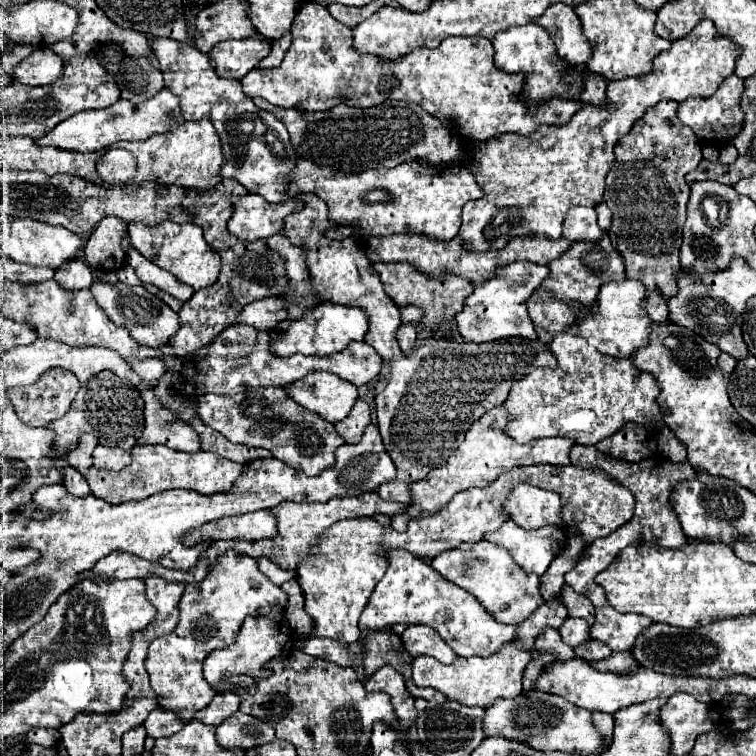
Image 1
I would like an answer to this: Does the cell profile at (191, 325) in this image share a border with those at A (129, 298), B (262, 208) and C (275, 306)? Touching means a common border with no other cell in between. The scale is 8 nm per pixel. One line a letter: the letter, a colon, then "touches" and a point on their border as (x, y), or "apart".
A: touches (178, 327)
B: touches (238, 238)
C: touches (256, 300)

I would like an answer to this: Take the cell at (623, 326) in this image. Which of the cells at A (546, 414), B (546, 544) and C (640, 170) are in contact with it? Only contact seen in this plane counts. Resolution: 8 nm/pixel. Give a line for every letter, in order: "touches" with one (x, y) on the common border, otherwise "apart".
A: touches (594, 346)
B: apart
C: touches (644, 298)

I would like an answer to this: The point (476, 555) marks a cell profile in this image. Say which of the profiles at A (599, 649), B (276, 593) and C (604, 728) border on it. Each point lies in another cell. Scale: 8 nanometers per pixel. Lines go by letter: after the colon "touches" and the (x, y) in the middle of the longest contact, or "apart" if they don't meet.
A: apart
B: apart
C: apart

